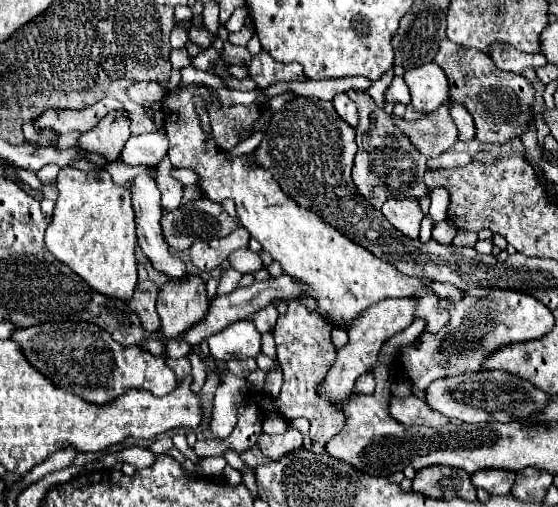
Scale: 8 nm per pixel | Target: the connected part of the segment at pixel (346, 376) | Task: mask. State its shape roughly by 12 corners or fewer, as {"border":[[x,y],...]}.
{"border":[[381,300],[351,324],[349,342],[317,386],[347,400],[383,342],[415,320],[417,302]]}

